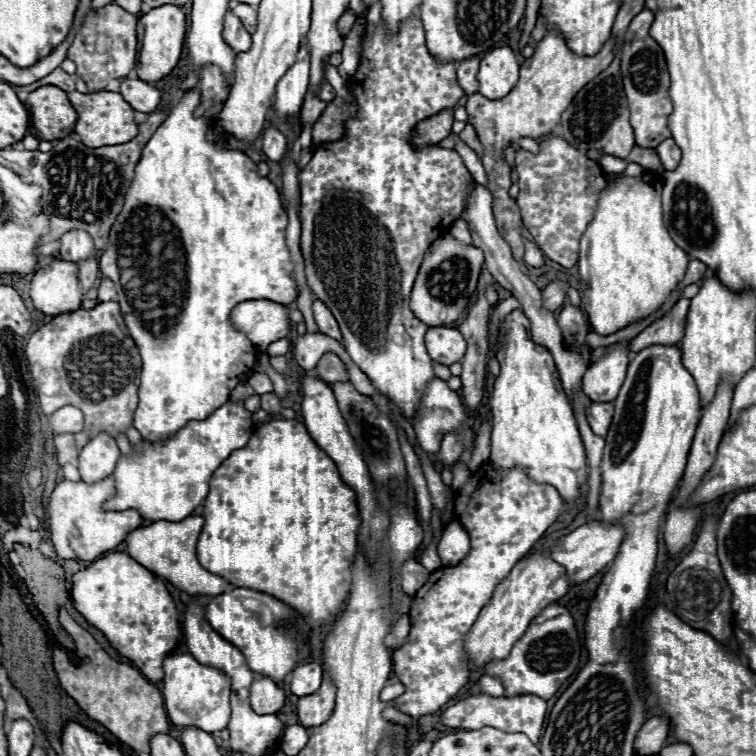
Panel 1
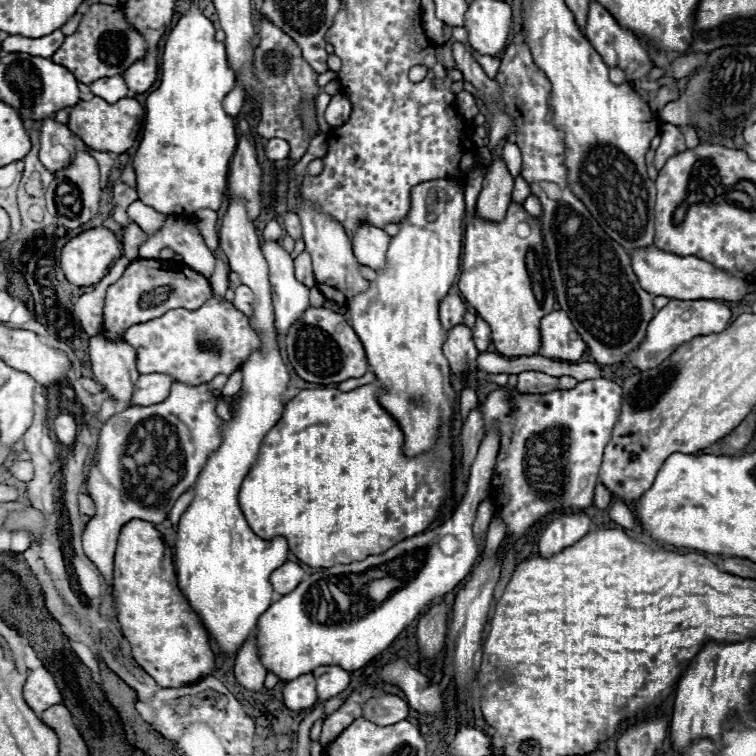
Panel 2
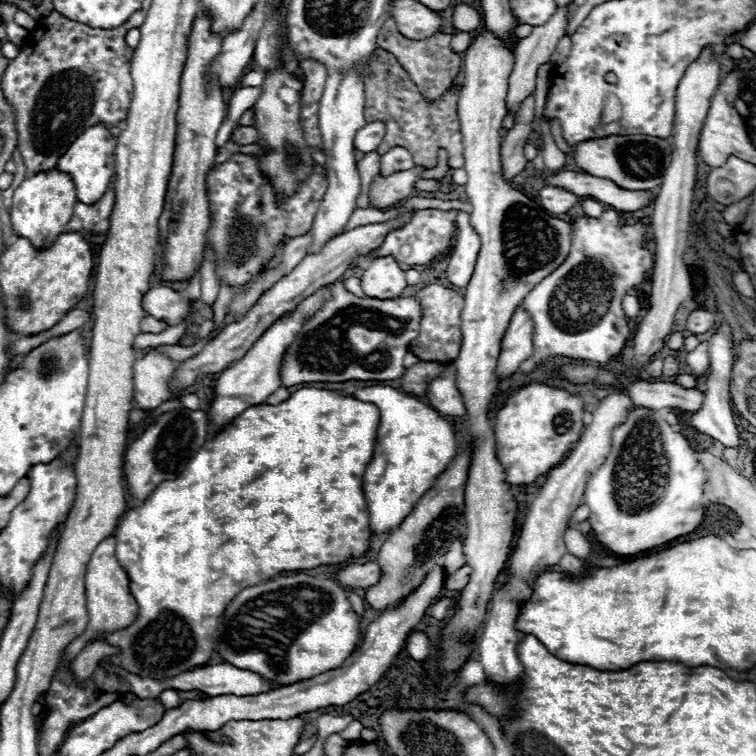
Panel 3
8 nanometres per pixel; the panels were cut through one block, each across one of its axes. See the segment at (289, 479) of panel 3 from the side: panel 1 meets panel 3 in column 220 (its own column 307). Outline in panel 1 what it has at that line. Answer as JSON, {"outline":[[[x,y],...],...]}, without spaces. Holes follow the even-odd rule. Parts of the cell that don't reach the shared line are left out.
{"outline":[[[270,420],[270,422],[262,424],[260,428],[256,428],[250,442],[244,448],[232,452],[222,462],[222,466],[214,472],[214,476],[210,480],[210,492],[204,500],[204,528],[198,538],[198,560],[206,570],[210,570],[212,574],[220,574],[230,584],[234,584],[238,588],[240,588],[240,584],[244,584],[244,588],[260,588],[264,592],[272,592],[272,596],[280,596],[280,600],[284,600],[286,604],[292,604],[292,608],[296,608],[298,612],[304,612],[304,616],[310,614],[310,620],[316,626],[324,626],[340,614],[344,600],[350,592],[350,586],[352,586],[350,566],[352,566],[352,560],[354,560],[356,548],[358,548],[358,526],[360,526],[360,516],[358,516],[356,492],[340,478],[336,464],[316,446],[316,442],[310,438],[306,426],[298,420]]]}

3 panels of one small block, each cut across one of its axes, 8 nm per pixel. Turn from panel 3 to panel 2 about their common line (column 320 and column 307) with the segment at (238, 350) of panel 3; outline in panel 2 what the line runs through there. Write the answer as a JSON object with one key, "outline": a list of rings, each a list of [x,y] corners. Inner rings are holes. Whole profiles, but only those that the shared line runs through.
{"outline":[[[306,250],[294,260],[294,268],[296,268],[296,278],[302,284],[306,284],[308,288],[314,288],[316,286],[316,280],[312,276],[312,260],[310,260],[310,254]]]}

